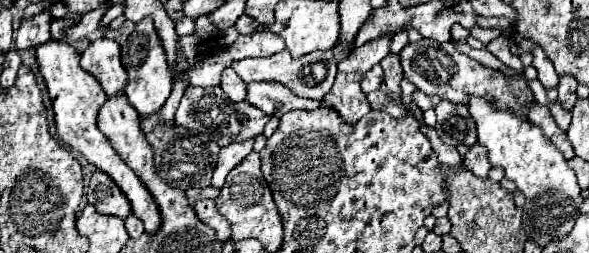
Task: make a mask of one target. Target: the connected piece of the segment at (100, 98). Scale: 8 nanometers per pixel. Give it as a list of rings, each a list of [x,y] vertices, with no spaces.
[[[49,40],[41,46],[37,46],[35,50],[37,50],[37,62],[41,68],[41,74],[47,82],[49,96],[53,100],[55,124],[57,124],[59,138],[65,144],[69,144],[73,150],[81,152],[93,166],[97,166],[99,170],[109,174],[115,180],[115,184],[121,188],[121,192],[127,196],[133,214],[143,220],[145,232],[147,234],[157,232],[161,226],[161,214],[159,214],[159,208],[157,208],[153,196],[149,194],[145,184],[139,180],[139,176],[121,160],[121,156],[117,156],[117,152],[113,152],[109,140],[97,128],[97,114],[99,114],[99,108],[105,104],[105,98],[107,98],[101,84],[95,80],[95,76],[91,76],[89,72],[85,72],[79,66],[79,54],[67,42]]]

